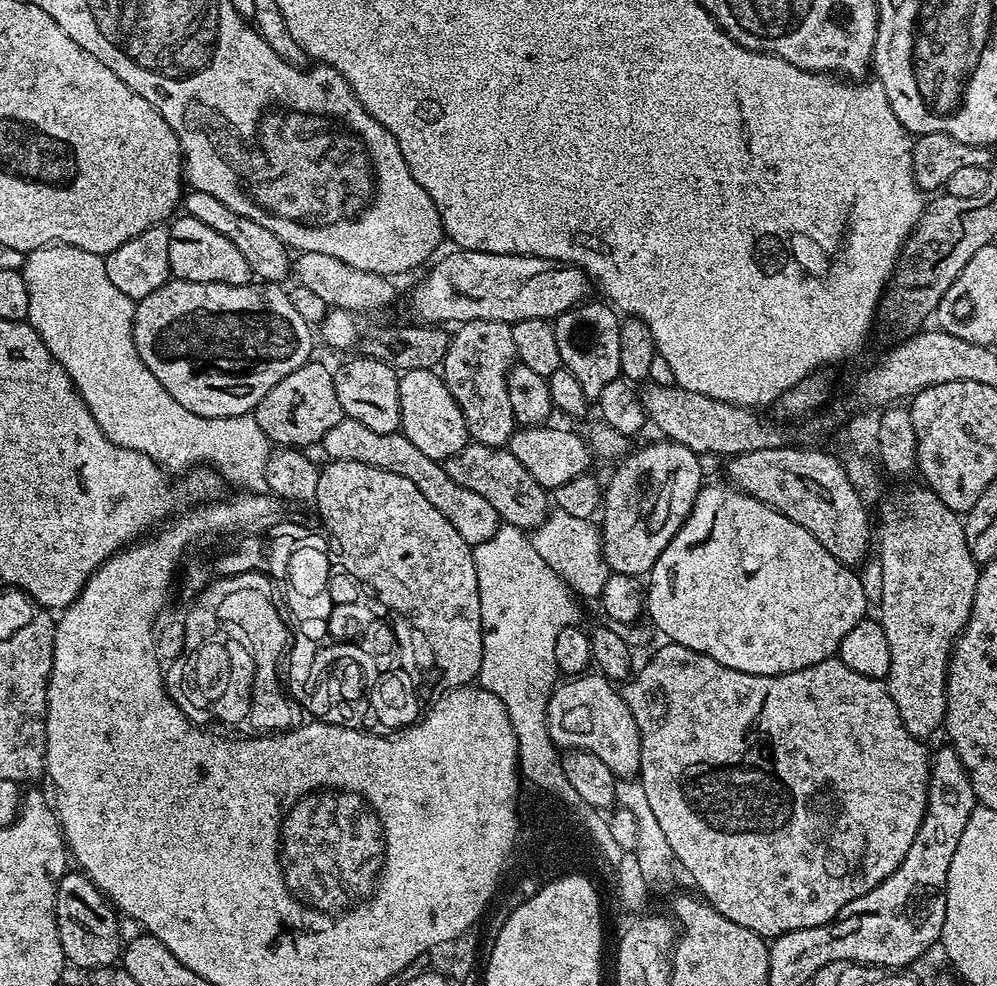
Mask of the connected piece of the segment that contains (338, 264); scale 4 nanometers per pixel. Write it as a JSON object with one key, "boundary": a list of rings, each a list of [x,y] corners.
{"boundary":[[[299,253],[294,260],[294,280],[296,284],[306,286],[306,290],[320,295],[322,302],[326,302],[329,309],[342,308],[353,314],[376,312],[379,308],[386,307],[396,296],[396,288],[392,285],[395,283],[389,277],[346,266],[346,262],[330,254]]]}

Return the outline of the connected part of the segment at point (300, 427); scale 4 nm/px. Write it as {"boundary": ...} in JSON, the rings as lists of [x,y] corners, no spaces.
{"boundary":[[[316,358],[298,366],[294,374],[286,374],[278,386],[266,390],[262,402],[258,402],[254,415],[262,434],[281,449],[305,449],[311,443],[323,441],[324,435],[338,422],[346,419],[342,402],[338,402],[338,390],[334,390],[333,369],[319,364]]]}

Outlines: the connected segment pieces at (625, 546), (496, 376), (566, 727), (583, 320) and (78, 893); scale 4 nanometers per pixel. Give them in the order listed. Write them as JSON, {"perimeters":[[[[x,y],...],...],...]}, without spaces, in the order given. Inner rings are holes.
{"perimeters":[[[[656,438],[653,444],[629,451],[619,461],[620,469],[604,488],[602,505],[603,555],[613,573],[639,578],[651,573],[654,562],[694,506],[705,479],[700,460],[694,450],[667,438]]],[[[468,320],[455,330],[442,363],[444,384],[458,402],[458,410],[462,410],[469,437],[482,446],[505,447],[518,427],[508,393],[508,369],[516,360],[512,325],[497,320]]],[[[581,673],[559,683],[548,700],[547,729],[557,748],[590,752],[603,760],[618,778],[632,778],[639,773],[641,735],[637,723],[623,693],[603,673]]],[[[589,299],[566,310],[554,320],[554,338],[558,338],[558,354],[563,367],[578,378],[590,402],[599,401],[602,390],[610,382],[621,379],[620,326],[621,317],[615,307]]],[[[79,870],[65,871],[56,891],[56,925],[64,959],[69,965],[77,964],[87,970],[115,965],[122,956],[119,919],[121,917],[116,909],[94,886],[89,876]]]]}

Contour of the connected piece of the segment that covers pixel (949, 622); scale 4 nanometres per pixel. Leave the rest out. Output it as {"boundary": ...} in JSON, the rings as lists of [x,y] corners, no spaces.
{"boundary":[[[927,486],[920,488],[908,488],[905,492],[896,492],[893,496],[888,496],[880,504],[880,528],[878,524],[878,540],[880,536],[880,613],[878,619],[882,630],[886,630],[886,642],[890,642],[890,670],[886,677],[888,693],[898,706],[902,726],[912,736],[925,738],[932,736],[937,731],[941,731],[944,715],[946,714],[946,686],[948,685],[948,660],[952,656],[952,646],[960,636],[961,630],[966,626],[970,618],[970,610],[974,606],[974,594],[978,586],[981,565],[976,563],[976,559],[970,554],[970,546],[966,546],[966,534],[964,533],[963,519],[957,513],[951,512],[945,504],[941,502]]]}

